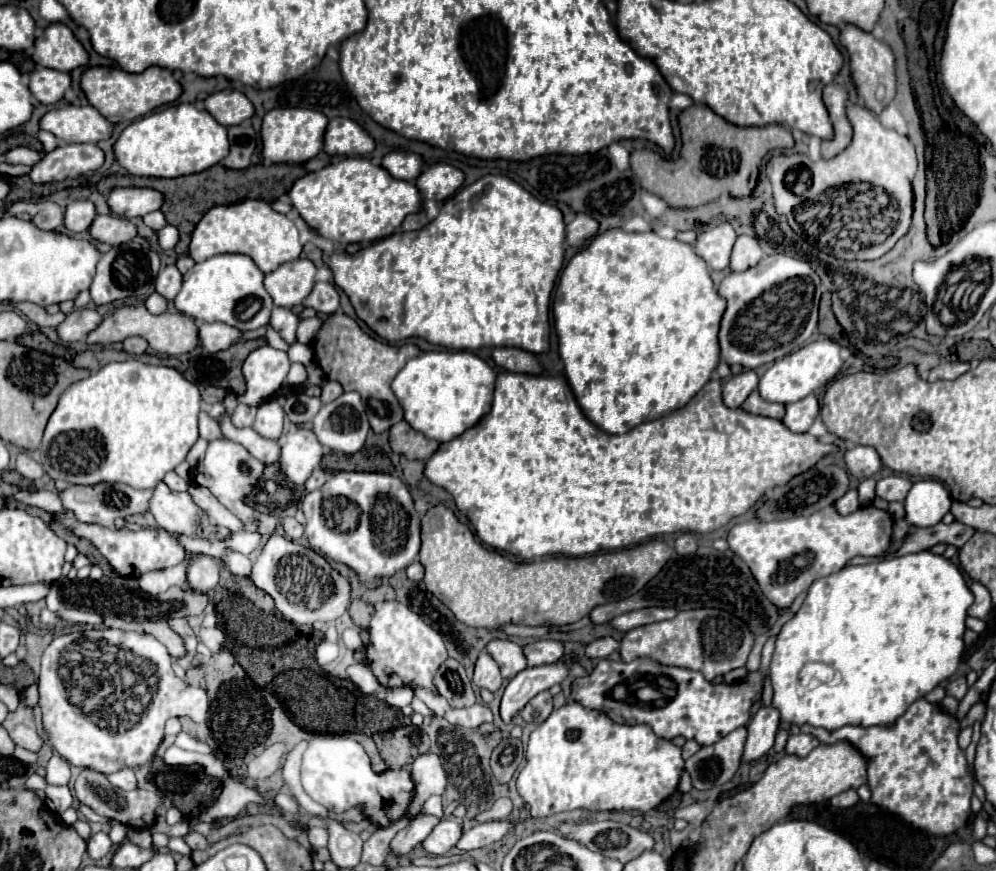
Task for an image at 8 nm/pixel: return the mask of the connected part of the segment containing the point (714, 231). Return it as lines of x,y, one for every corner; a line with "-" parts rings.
724,222
698,236
696,254
706,260
710,270
724,270
728,268
734,242
736,242
736,232
728,222

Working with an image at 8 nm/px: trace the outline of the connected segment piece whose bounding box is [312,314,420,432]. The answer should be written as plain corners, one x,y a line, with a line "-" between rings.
330,314
322,320
322,328
316,332
316,338
312,340
312,350
314,360
320,364
328,380
336,380
342,384
344,390
356,390
362,396
374,432
386,432
390,426
402,420
402,408
390,390
390,382
410,358
420,354
420,350
414,344
392,346
380,342
368,336
350,316

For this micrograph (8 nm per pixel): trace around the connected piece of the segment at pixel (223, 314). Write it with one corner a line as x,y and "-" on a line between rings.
218,254
212,256
200,264
194,264
186,274
184,274
184,284
182,290
178,292
178,296
174,298
174,306
178,312
194,318
194,320
202,320
202,322
226,322
228,326
234,326
242,332
248,330
256,330
260,326
266,326
270,320
270,312
272,312
272,298
266,292
264,284
264,274
258,270
258,266
250,260
250,256
244,254

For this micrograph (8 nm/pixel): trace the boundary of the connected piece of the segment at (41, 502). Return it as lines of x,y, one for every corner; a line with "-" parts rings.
20,490
20,492
16,494
16,500
24,502
24,504
30,504
30,506
38,506
38,508
46,510
48,514
52,514
54,518
66,512
64,506
62,506
60,496
58,496
54,490
38,490
38,492

